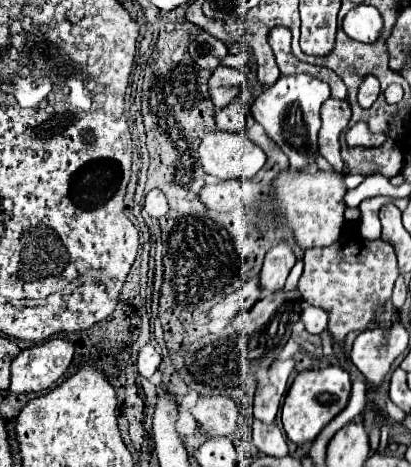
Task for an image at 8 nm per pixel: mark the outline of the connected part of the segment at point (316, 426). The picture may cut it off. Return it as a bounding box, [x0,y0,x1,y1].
[283,366,351,444]

